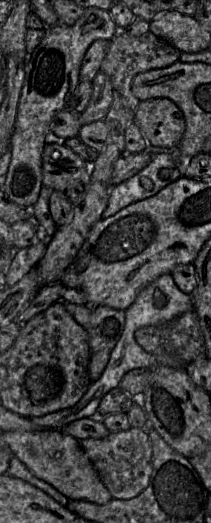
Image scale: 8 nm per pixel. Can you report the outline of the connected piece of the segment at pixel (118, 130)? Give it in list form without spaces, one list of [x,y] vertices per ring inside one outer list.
[[[119,31],[111,40],[101,63],[101,70],[109,77],[112,84],[112,104],[104,119],[108,127],[108,137],[105,148],[91,165],[88,185],[94,182],[109,184],[114,163],[126,154],[125,132],[127,127],[134,122],[135,112],[140,103],[131,89],[135,76],[149,70],[168,67],[178,62],[180,56],[181,52],[178,49],[150,31],[138,37],[131,36],[126,31]]]

